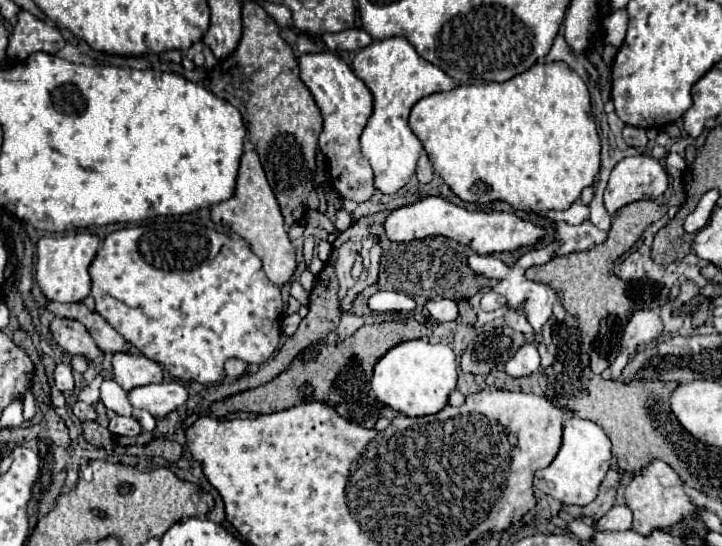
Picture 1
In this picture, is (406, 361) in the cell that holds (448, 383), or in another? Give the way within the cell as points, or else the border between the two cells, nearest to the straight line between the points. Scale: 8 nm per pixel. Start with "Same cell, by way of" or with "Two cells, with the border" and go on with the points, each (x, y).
Same cell, by way of (427, 376)

